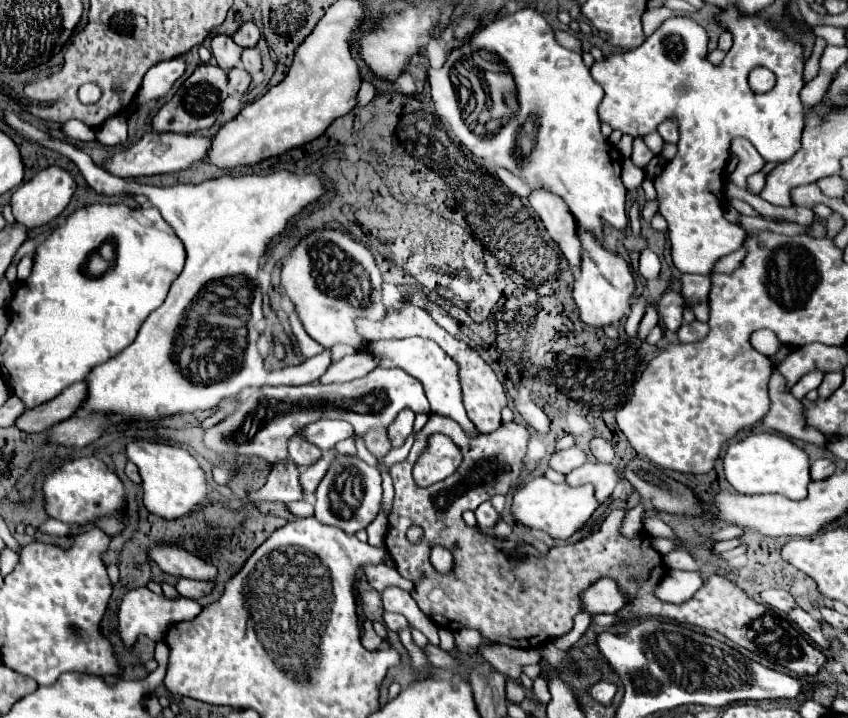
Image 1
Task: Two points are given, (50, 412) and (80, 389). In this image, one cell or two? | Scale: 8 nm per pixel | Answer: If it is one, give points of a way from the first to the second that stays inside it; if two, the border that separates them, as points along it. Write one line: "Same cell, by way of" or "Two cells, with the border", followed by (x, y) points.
Same cell, by way of (64, 402)

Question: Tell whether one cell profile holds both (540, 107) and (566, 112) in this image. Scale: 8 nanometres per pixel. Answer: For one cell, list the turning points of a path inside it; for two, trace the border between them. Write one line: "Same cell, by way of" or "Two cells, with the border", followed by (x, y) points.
Same cell, by way of (553, 110)

